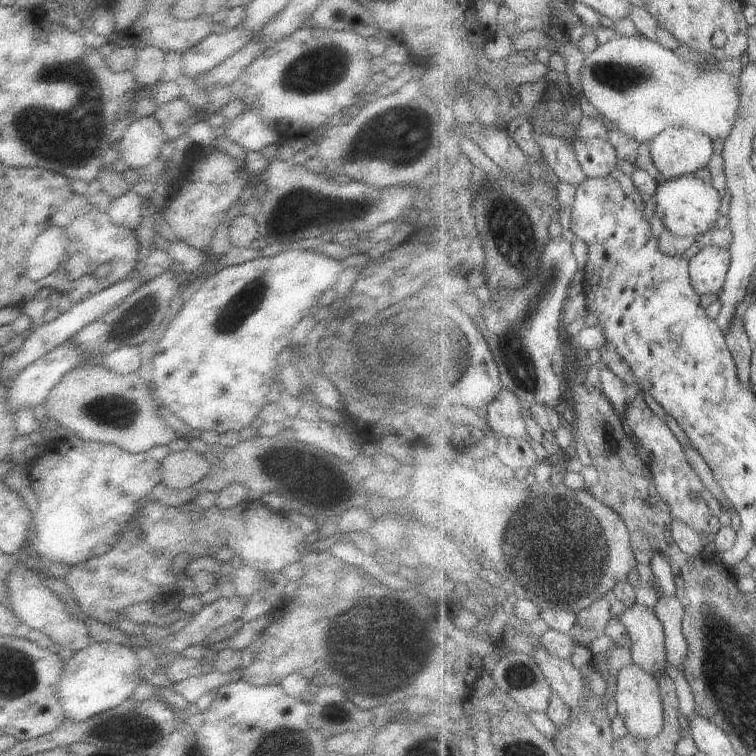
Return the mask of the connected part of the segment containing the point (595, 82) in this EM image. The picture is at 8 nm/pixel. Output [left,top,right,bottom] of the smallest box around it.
[579,34,742,144]

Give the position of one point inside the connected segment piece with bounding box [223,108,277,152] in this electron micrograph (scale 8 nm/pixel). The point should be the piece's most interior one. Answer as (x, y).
(247, 130)

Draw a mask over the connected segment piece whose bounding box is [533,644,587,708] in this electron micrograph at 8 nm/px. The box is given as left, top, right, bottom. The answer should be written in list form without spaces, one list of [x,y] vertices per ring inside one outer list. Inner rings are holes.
[[[542,644],[533,646],[535,662],[539,662],[553,693],[557,693],[571,708],[583,698],[587,683],[571,659],[562,659],[551,654]]]

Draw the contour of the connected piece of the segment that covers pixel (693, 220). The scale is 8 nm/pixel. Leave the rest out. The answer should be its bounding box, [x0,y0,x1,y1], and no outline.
[654,175,722,238]

